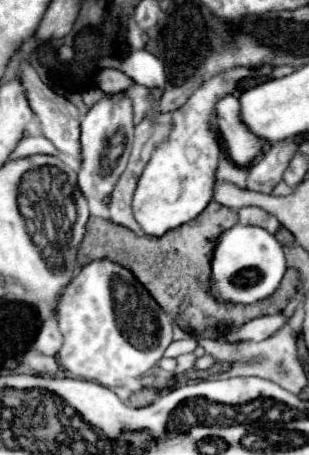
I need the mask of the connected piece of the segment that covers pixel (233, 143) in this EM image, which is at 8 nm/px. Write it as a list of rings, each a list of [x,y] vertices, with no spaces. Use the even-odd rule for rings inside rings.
[[[227,95],[217,101],[217,123],[225,139],[227,155],[235,165],[249,167],[265,153],[267,143],[253,139],[253,135],[249,135],[249,127],[241,123],[241,107],[237,97]]]

